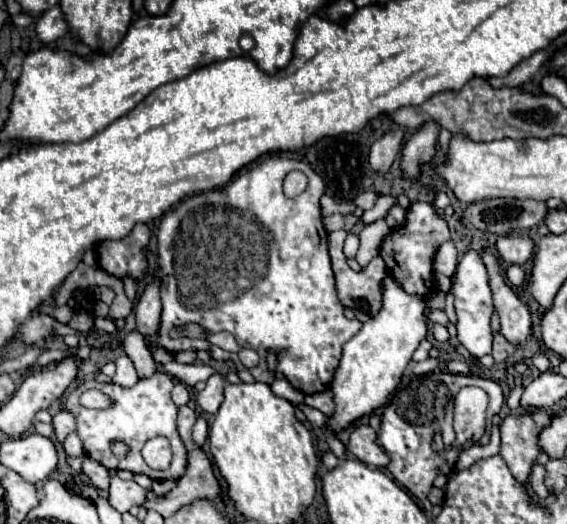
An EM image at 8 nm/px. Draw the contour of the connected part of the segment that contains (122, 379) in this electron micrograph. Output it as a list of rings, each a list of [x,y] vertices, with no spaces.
[[[120,356],[116,360],[116,374],[114,374],[112,382],[120,384],[120,386],[134,386],[138,382],[134,364],[132,364],[132,360],[128,356]]]

